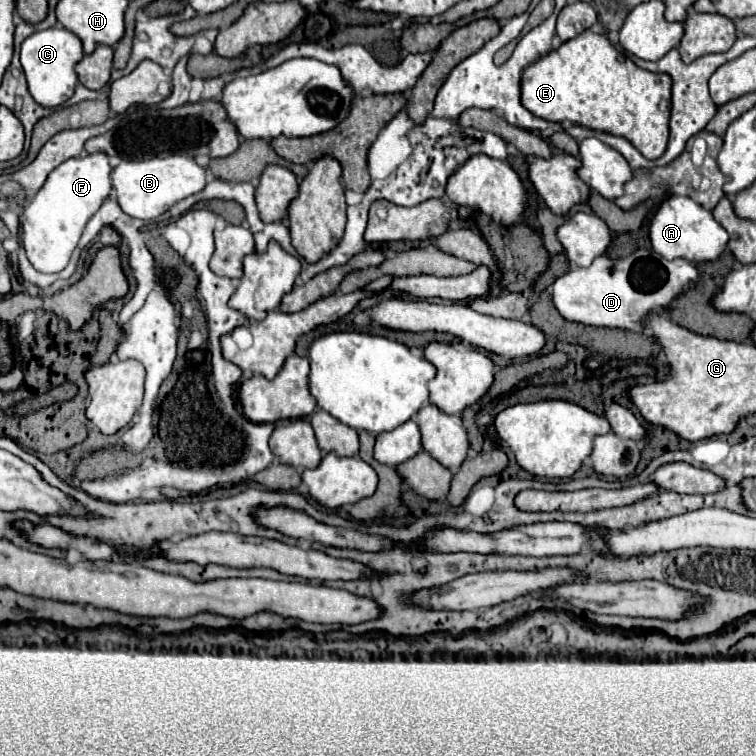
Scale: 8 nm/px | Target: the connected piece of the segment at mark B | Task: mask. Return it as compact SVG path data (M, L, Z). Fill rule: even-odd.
M169 155L153 157L141 161L121 161L111 173L115 197L121 209L135 219L155 219L163 215L177 201L203 191L207 185L205 167L197 165L193 157L187 155Z

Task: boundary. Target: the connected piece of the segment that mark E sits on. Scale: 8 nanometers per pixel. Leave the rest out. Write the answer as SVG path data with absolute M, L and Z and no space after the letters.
M591 29L583 31L579 37L565 41L555 51L547 53L533 65L529 65L523 73L521 97L523 105L541 119L547 121L571 121L581 127L589 127L595 131L605 131L611 135L625 137L635 145L635 149L647 159L659 159L669 141L669 111L671 111L671 77L667 73L651 73L637 67L629 57L623 63L617 61L619 51L613 43Z

